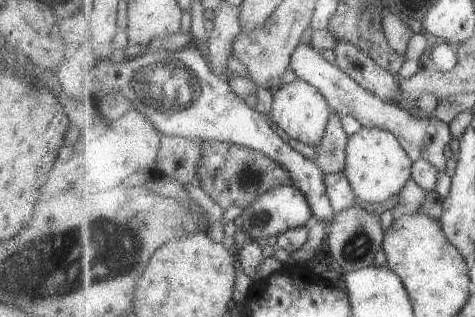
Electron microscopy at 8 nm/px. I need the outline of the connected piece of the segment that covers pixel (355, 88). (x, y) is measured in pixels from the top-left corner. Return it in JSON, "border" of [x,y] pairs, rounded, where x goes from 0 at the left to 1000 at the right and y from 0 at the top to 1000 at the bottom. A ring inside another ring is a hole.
{"border":[[[634,136],[617,161],[611,215],[621,227],[625,246],[651,259],[682,293],[693,334],[705,353],[716,356],[718,366],[737,363],[756,382],[764,401],[798,401],[825,413],[872,508],[899,502],[924,536],[937,539],[937,530],[941,530],[941,492],[937,492],[933,467],[949,448],[952,416],[945,388],[937,388],[918,369],[880,375],[861,347],[798,309],[792,297],[764,278],[707,202],[697,202],[676,161],[651,142]]]}

